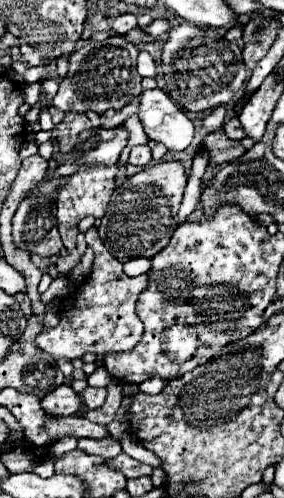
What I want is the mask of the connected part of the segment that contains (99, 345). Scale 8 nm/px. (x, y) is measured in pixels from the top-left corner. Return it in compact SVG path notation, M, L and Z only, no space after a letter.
M90 228L86 232L86 242L96 254L92 274L86 286L82 286L74 296L66 300L66 308L62 310L60 324L56 328L44 328L42 334L38 334L36 338L38 346L44 352L48 352L52 358L66 356L74 360L86 352L94 352L94 354L126 352L132 350L142 336L142 322L136 316L134 306L138 296L148 286L148 276L146 274L138 278L124 276L122 264L104 248L96 228Z

